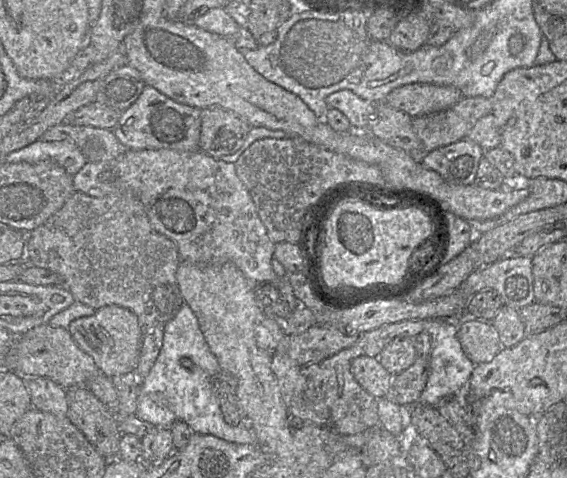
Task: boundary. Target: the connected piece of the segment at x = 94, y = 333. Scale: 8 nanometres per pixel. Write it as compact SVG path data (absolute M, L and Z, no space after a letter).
M117 305L104 306L92 316L73 320L68 327L77 346L92 357L100 372L111 378L136 372L143 335L137 316L127 308Z

